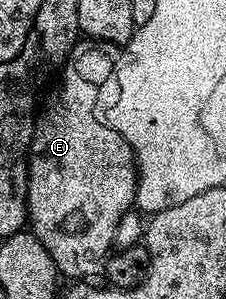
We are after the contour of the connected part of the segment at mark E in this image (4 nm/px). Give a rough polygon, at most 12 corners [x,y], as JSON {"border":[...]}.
{"border":[[74,49],[29,142],[31,232],[58,275],[104,263],[137,159],[93,115],[115,62]]}

